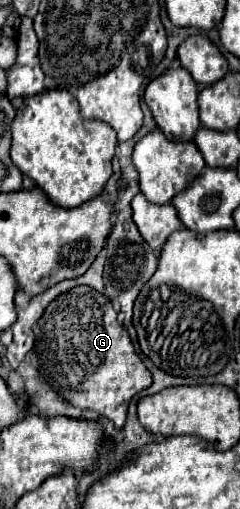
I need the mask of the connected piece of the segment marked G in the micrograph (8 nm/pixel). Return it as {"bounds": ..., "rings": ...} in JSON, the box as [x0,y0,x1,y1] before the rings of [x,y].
{"bounds":[35,287,151,429],"rings":[[[73,287],[71,291],[59,295],[51,301],[43,317],[35,325],[35,353],[39,357],[39,371],[45,381],[71,405],[79,409],[89,409],[107,417],[117,429],[125,425],[127,407],[133,395],[151,385],[151,373],[137,355],[129,333],[121,323],[117,323],[117,313],[107,297],[93,291],[91,287]]]}

